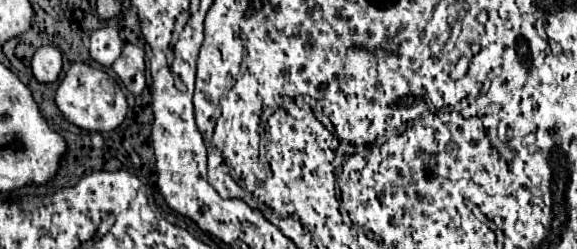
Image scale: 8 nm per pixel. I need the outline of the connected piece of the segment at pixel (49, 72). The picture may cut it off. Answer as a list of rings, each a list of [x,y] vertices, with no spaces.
[[[55,45],[39,47],[31,61],[33,75],[39,83],[51,83],[59,79],[59,73],[63,69],[63,57],[61,51]]]

